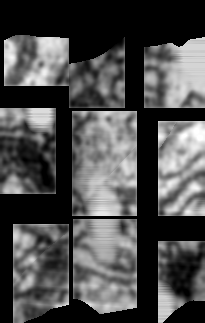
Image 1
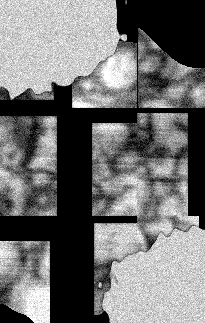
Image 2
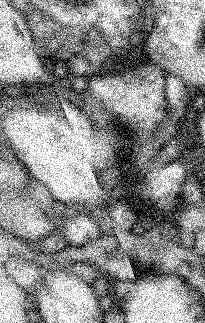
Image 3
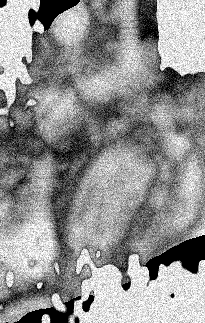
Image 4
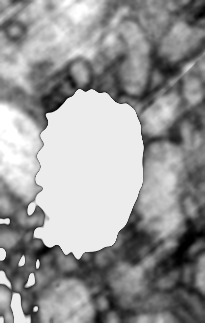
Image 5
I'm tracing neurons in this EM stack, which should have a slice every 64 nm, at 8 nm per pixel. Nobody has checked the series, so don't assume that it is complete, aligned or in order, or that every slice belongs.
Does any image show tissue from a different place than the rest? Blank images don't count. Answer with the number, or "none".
1

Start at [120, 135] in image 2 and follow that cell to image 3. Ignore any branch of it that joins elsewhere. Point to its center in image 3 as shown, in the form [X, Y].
[134, 101]

